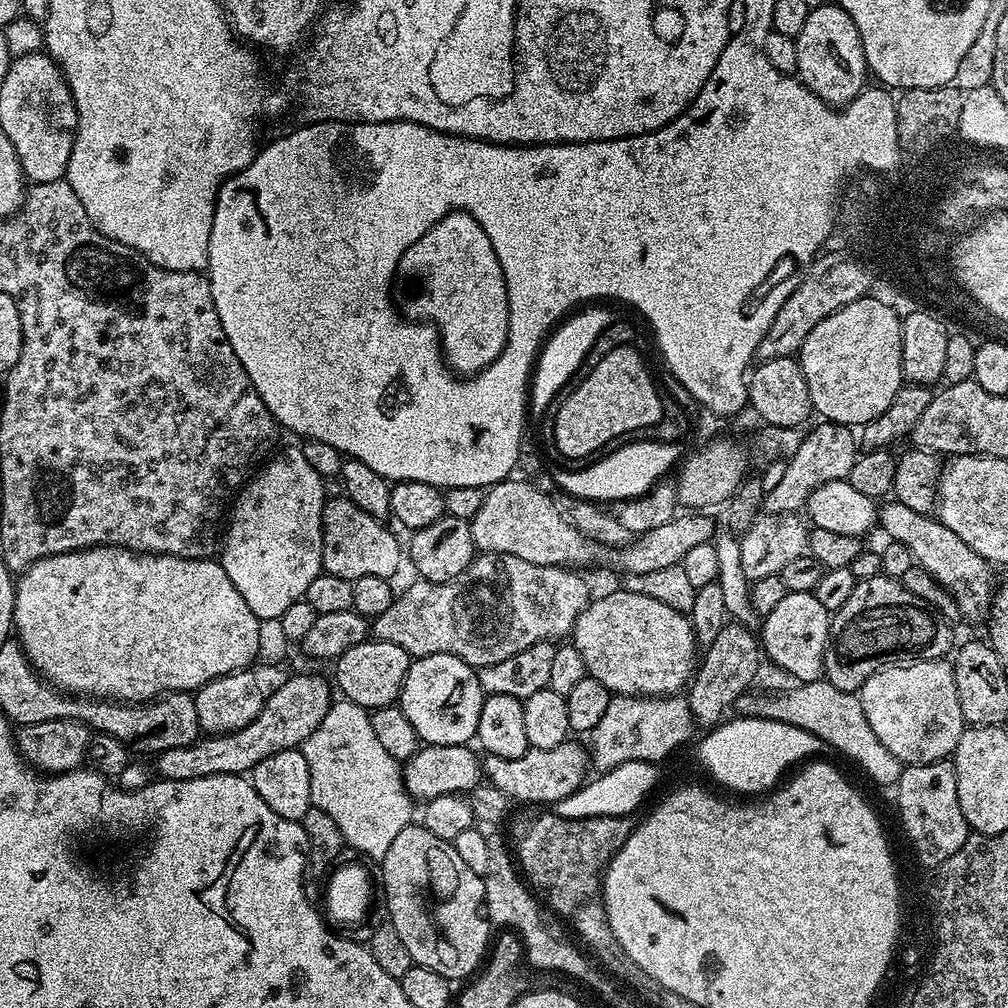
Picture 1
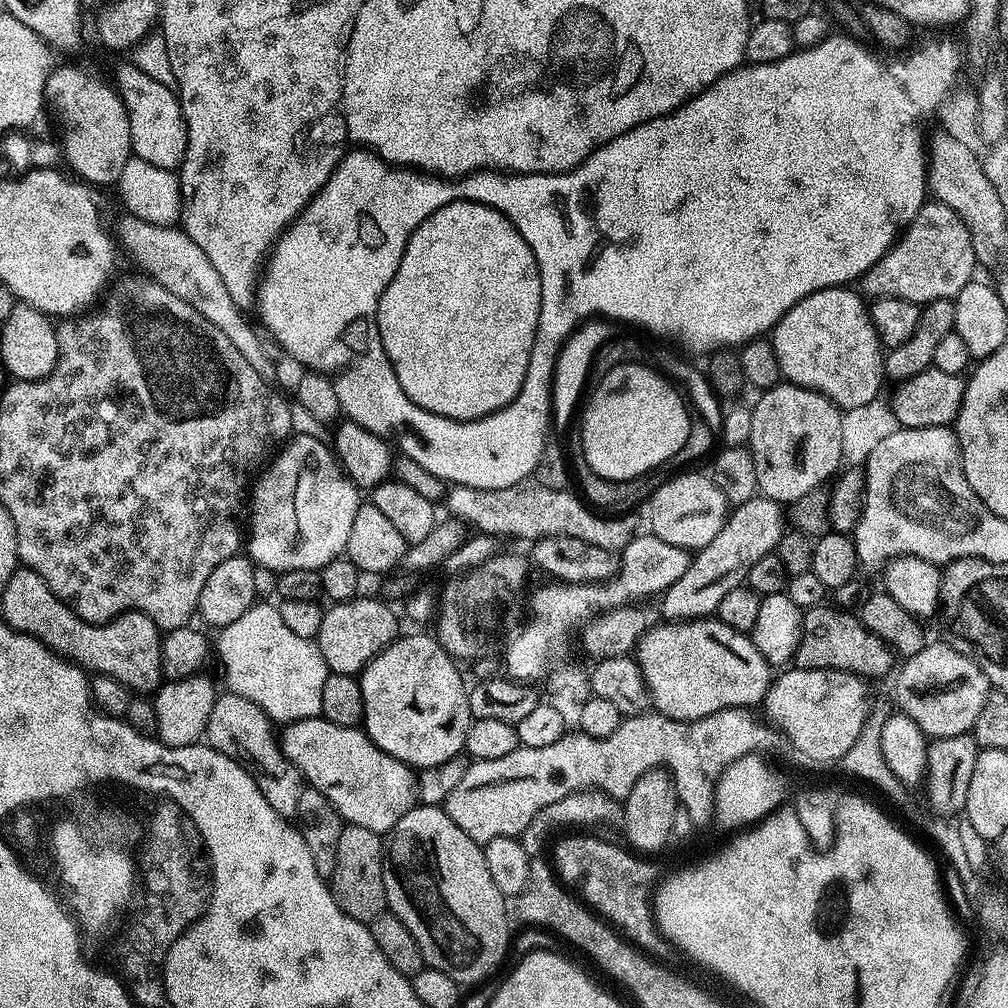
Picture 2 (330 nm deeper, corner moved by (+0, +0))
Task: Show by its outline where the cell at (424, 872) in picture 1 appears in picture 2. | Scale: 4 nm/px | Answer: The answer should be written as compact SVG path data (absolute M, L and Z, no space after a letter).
M426 804L414 806L405 816L398 818L396 825L383 837L383 842L384 861L380 865L388 899L387 911L393 912L402 926L414 934L414 942L418 942L418 950L422 950L425 965L442 970L442 974L450 974L450 978L462 986L476 986L487 981L487 976L510 952L510 908L504 905L507 904L505 896L490 878L483 847L457 826L443 807Z

